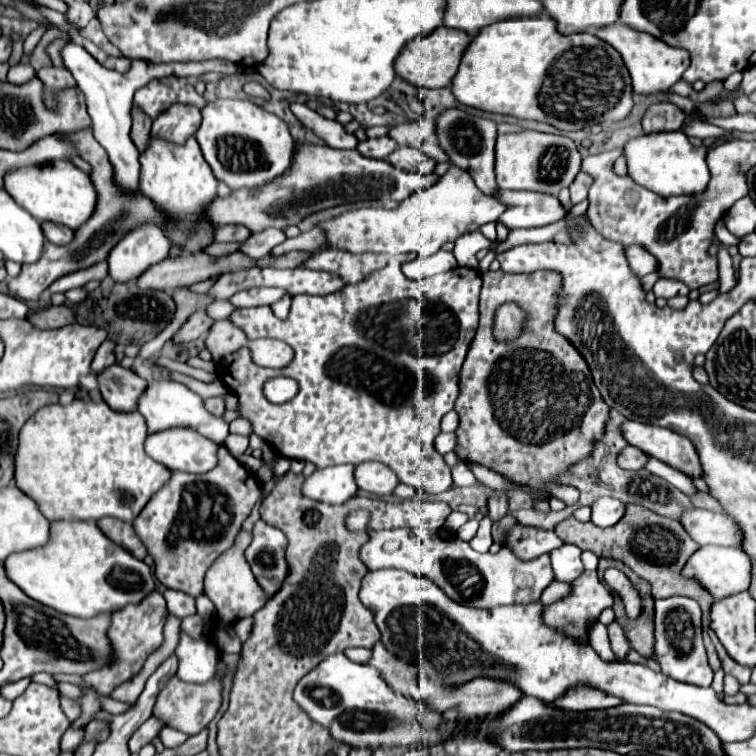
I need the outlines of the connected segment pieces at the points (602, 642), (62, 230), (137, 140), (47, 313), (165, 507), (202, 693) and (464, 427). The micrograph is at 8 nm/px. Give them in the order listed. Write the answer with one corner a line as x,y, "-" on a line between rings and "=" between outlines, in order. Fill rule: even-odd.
596,622
596,626
590,630
590,646
594,648
594,652
604,660
604,662
616,662
618,658
614,656
612,648
610,648
610,640
608,640
608,630
604,624
=
44,222
42,224
42,232
44,232
44,238
52,244
68,244
72,238
74,238
74,230
62,226
62,224
50,224
50,222
=
132,108
132,140
136,144
136,148
142,152
148,144
148,138
150,138
150,126
152,126
152,118
146,116
142,110
138,108
=
50,306
46,310
30,314
26,320
36,328
62,328
76,322
74,312
68,306
=
218,446
218,464
206,474
172,470
170,480
150,498
132,522
134,532
154,558
156,578
166,588
186,592
194,598
200,596
206,570
234,544
256,500
260,500
258,480
230,456
226,446
=
220,658
214,678
206,684
190,684
190,682
182,682
176,676
172,676
156,698
154,716
174,730
180,730
184,734
198,734
200,730
204,730
210,724
210,720
216,716
216,712
222,704
222,678
226,672
228,672
228,666
=
488,270
482,280
480,326
458,382
460,396
454,410
460,416
460,426
454,452
466,464
480,464
508,480
546,488
558,470
566,470
578,458
586,458
594,438
602,434
610,408
602,402
578,350
566,338
554,334
558,274
544,270
532,274
-
508,302
522,308
526,322
518,338
498,342
492,334
494,314
496,308

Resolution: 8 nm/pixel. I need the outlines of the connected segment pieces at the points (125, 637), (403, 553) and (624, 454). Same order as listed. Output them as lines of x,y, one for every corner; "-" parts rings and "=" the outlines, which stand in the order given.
156,590
150,592
142,602
134,604
134,606
124,606
122,610
116,610
112,614
112,626
108,630
108,636
112,640
112,646
114,646
114,664
108,666
108,668
102,668
102,670
96,670
96,672
90,672
84,676
84,680
96,688
94,690
86,690
86,696
78,700
80,708
82,708
82,714
78,720
72,722
72,726
86,726
90,716
96,714
100,710
100,700
98,700
98,694
104,694
108,696
118,684
130,680
134,674
138,674
138,670
142,668
144,660
148,658
148,654
152,654
156,648
160,648
162,644
162,628
164,628
164,622
166,622
166,602
162,598
162,594
158,594
=
398,528
398,530
378,530
370,532
368,542
360,550
360,560
368,570
398,568
422,578
432,580
442,592
446,592
454,602
462,602
474,608
500,606
500,604
526,604
540,598
542,590
554,580
548,554
536,558
534,562
518,562
510,550
500,548
496,554
480,554
470,548
468,542
456,538
456,534
446,534
444,528
424,530
424,528
=
626,446
624,450
620,450
620,454
618,454
618,458
616,458
618,466
624,468
624,470
640,470
640,468
644,468
646,460
648,460
648,456
642,454
642,452
640,452
638,448
634,448
634,446

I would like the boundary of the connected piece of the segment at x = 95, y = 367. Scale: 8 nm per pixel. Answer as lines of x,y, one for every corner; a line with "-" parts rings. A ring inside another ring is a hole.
106,340
102,342
102,346
98,348
96,356
94,356
94,362
92,362
92,372
102,372
104,368
116,364
116,344
112,340

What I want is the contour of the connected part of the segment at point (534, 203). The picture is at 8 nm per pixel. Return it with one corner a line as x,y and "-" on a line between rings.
500,190
498,198
506,202
506,214
500,222
508,228
538,228
554,224
568,216
568,208
552,194
542,192
510,192

